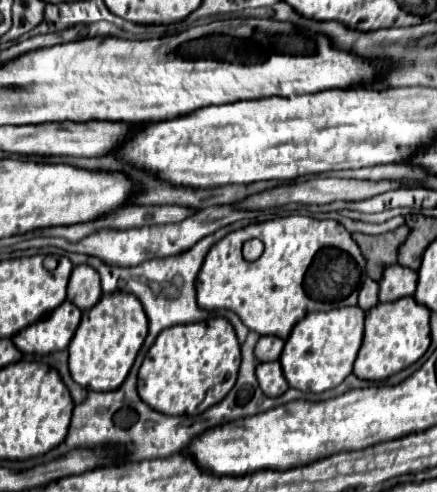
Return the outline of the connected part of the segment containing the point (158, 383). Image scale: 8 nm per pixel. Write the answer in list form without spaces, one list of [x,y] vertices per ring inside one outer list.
[[[218,316],[196,324],[172,326],[162,330],[148,350],[138,374],[138,394],[156,412],[168,416],[202,414],[232,390],[240,360],[240,342],[226,318]]]

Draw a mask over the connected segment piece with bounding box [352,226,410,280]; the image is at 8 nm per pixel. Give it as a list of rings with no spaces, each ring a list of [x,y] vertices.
[[[400,226],[400,228],[380,234],[380,236],[352,234],[352,238],[358,242],[358,246],[366,258],[366,274],[372,280],[380,280],[384,268],[396,264],[398,246],[408,238],[408,234],[410,234],[408,226]]]

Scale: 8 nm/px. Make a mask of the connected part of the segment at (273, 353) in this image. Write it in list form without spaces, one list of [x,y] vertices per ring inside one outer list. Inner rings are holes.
[[[262,336],[256,344],[256,358],[260,362],[268,362],[268,360],[278,360],[284,348],[284,340],[276,338],[276,336]]]

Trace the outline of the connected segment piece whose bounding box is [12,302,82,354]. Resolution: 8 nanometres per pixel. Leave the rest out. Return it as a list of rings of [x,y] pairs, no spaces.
[[[72,302],[60,304],[48,314],[48,318],[38,320],[36,324],[22,330],[12,340],[22,354],[52,354],[68,348],[72,334],[80,324],[82,312],[72,306]]]

